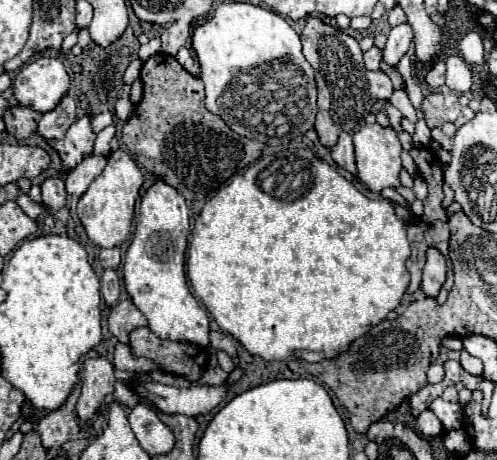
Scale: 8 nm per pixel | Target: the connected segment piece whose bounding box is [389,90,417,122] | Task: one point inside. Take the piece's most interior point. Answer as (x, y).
(399, 99)

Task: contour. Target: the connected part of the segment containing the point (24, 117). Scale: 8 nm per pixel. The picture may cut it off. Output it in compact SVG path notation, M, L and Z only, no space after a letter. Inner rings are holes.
M13 106L13 108L9 108L9 112L5 114L3 120L5 120L7 132L11 136L15 136L17 140L23 140L23 138L29 138L37 130L37 122L41 120L41 116L31 108Z

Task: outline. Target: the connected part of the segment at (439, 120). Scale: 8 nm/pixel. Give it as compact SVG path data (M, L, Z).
M431 92L423 98L421 112L425 114L425 122L429 128L443 126L445 122L453 122L457 128L461 128L465 122L469 122L475 112L469 106L461 106L455 92Z

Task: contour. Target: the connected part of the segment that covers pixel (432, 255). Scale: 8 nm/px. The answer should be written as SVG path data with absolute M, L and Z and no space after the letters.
M429 248L427 264L423 268L421 290L425 294L439 294L443 282L445 282L445 258L443 258L443 254L439 250Z

